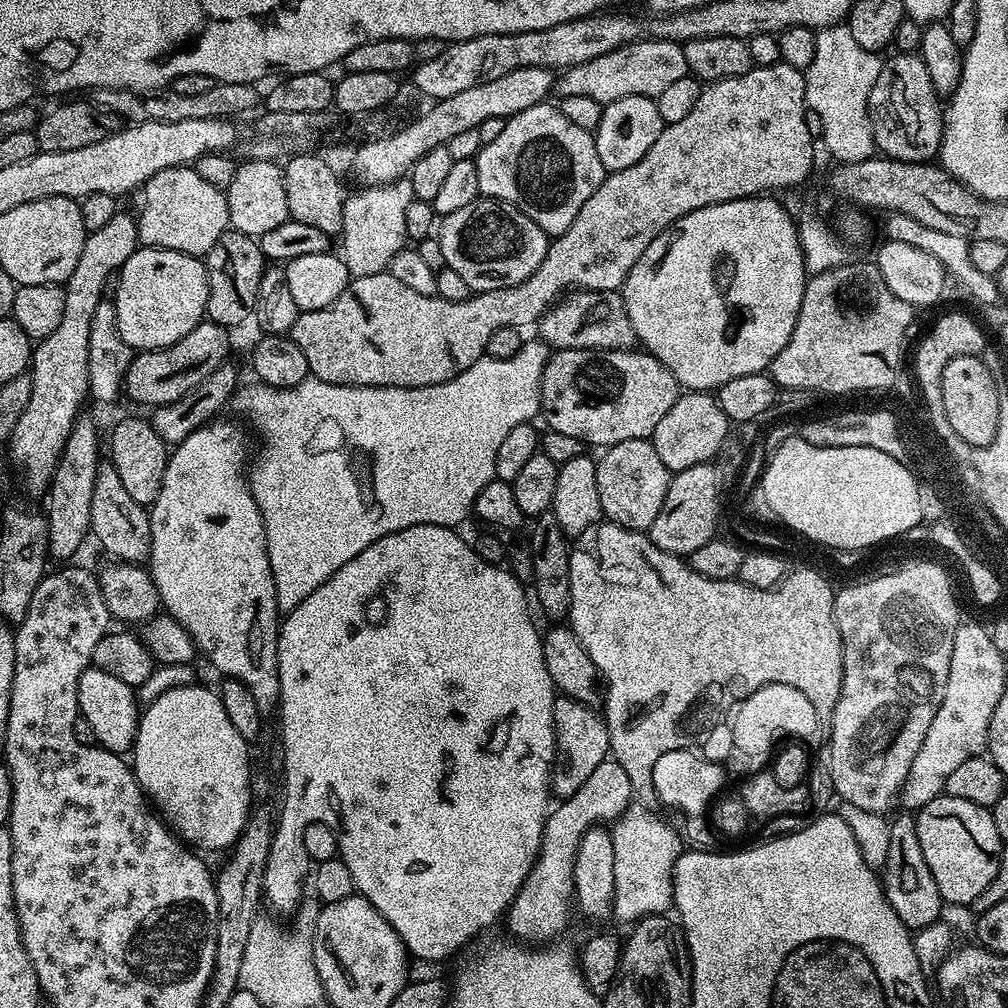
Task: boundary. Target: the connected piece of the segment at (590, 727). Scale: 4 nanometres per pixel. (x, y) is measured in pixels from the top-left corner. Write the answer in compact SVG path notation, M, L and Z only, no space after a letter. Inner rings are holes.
M563 694L554 702L554 730L556 731L556 759L552 765L550 788L560 798L570 797L598 764L610 756L608 725L605 717L595 707L578 702Z

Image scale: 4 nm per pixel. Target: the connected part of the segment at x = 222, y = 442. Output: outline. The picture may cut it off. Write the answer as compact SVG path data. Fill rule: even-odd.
M216 418L204 424L171 449L166 474L162 478L162 490L158 494L158 498L150 505L152 518L150 522L150 530L152 531L150 571L153 582L158 586L161 605L166 609L167 615L173 616L192 635L192 640L196 644L199 655L201 657L205 656L218 671L225 672L223 674L225 677L241 680L243 684L246 684L250 694L254 694L261 713L275 713L280 702L280 675L278 674L278 654L276 653L278 613L276 610L274 578L270 570L270 558L266 546L266 530L262 522L262 514L258 510L258 502L254 502L252 497L252 485L246 475L246 464L244 468L244 459L248 456L248 436L238 425L222 419Z

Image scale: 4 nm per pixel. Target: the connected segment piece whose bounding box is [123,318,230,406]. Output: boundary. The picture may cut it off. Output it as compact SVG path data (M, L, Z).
M205 318L190 330L190 334L186 334L186 338L178 338L178 342L170 346L137 351L130 362L130 370L126 370L123 395L129 396L136 404L151 406L182 399L229 359L228 336L229 329Z

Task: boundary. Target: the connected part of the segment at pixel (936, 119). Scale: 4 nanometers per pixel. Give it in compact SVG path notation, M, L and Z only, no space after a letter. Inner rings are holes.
M901 52L892 54L889 60L887 57L881 63L878 82L874 82L874 90L870 90L868 103L877 149L888 159L907 164L931 161L939 153L944 137L941 104L941 97L934 90L934 82L930 82L930 70L926 70L926 64L919 54Z

